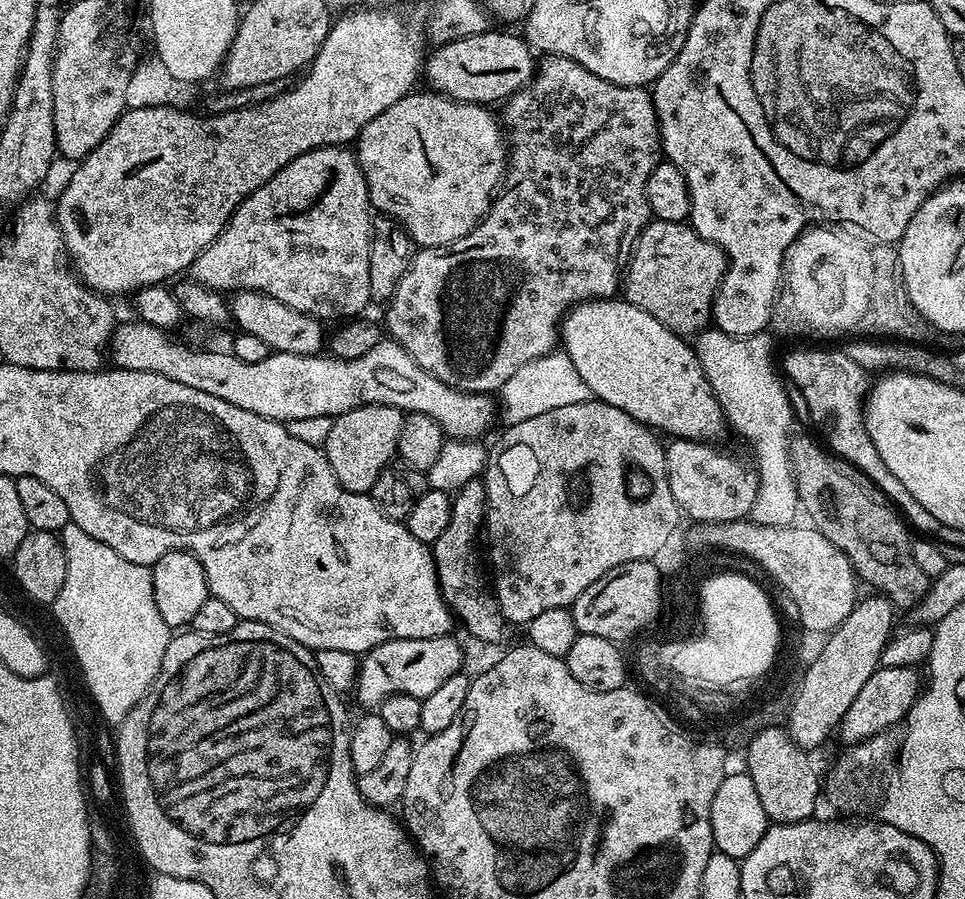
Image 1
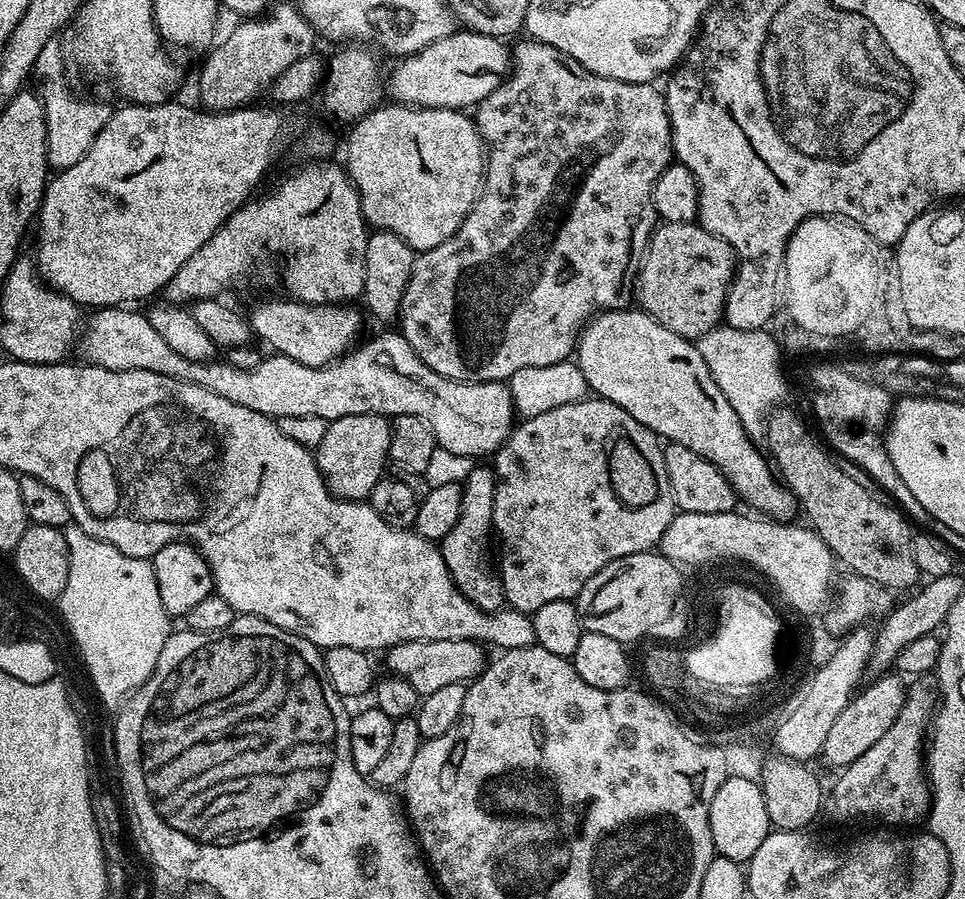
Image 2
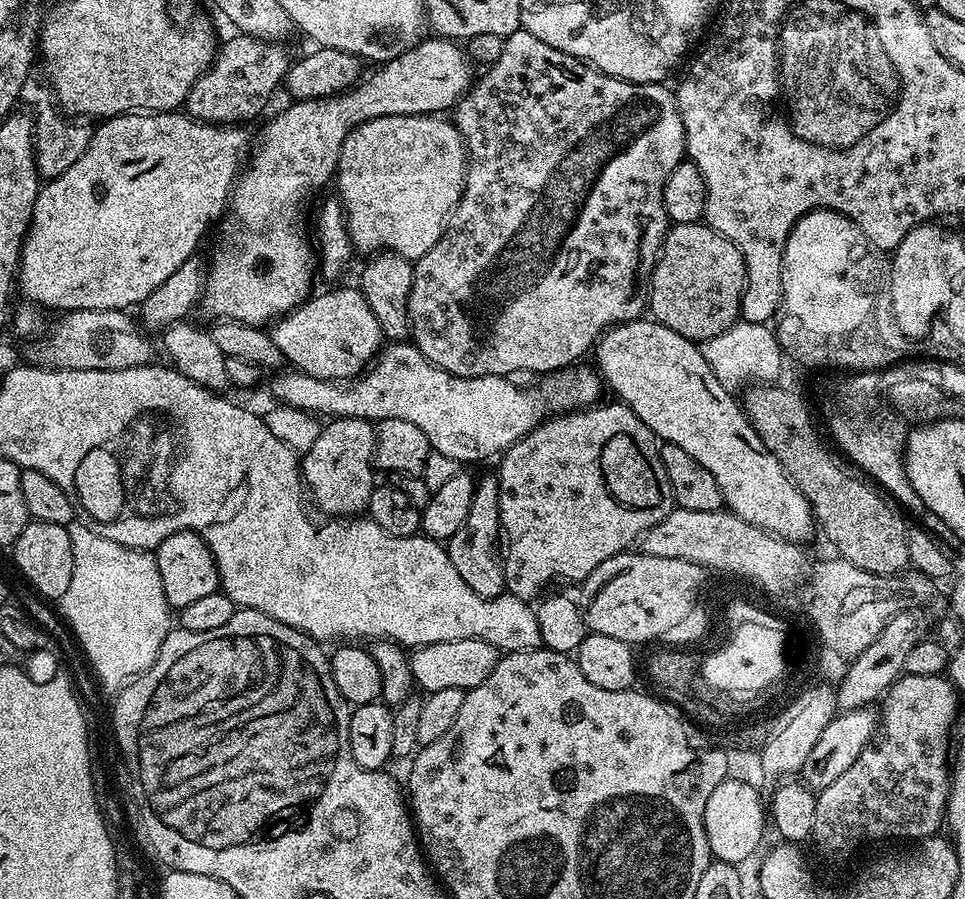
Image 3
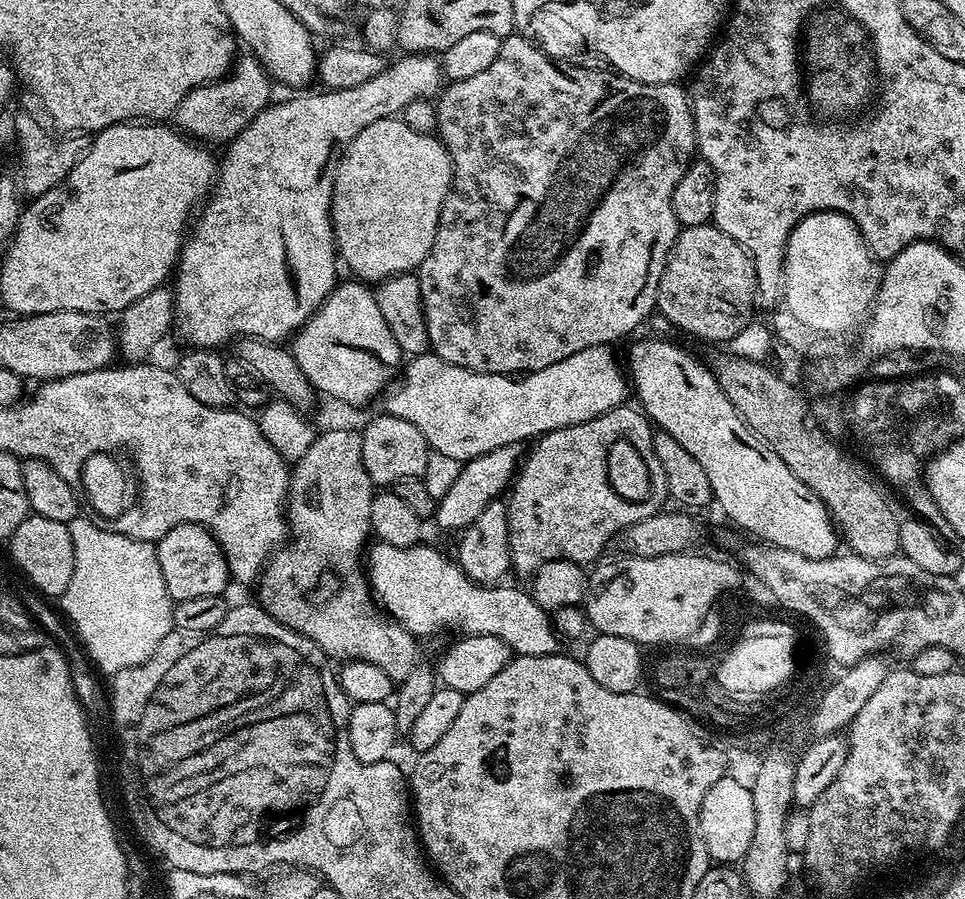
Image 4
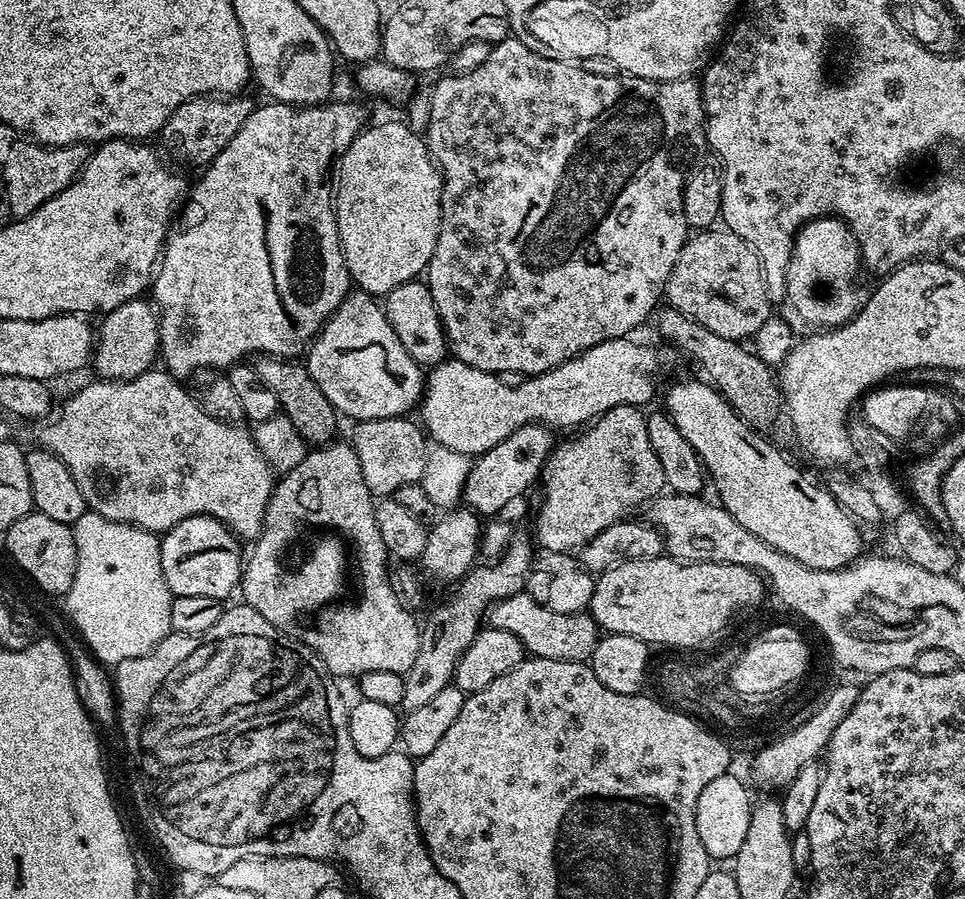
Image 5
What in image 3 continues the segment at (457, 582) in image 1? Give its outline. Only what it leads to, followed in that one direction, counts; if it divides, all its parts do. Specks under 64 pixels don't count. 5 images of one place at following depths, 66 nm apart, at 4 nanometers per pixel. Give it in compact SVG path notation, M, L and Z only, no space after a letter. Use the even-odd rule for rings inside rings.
M495 475L479 477L470 502L470 514L466 514L466 522L447 540L446 547L454 570L462 574L462 582L484 600L493 600L504 588L504 565L498 548L496 552L496 543L501 540L499 479Z

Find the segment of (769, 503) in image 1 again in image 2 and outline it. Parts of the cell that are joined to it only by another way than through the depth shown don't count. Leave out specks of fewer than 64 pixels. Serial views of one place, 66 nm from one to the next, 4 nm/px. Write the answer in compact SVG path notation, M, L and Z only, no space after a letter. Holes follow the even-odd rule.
M718 326L702 334L695 346L698 354L702 354L702 362L706 362L706 370L718 382L718 390L726 394L726 402L738 414L738 422L742 422L746 434L751 440L763 441L768 434L768 417L785 403L784 395L788 392L784 368L780 365L782 351L771 331Z

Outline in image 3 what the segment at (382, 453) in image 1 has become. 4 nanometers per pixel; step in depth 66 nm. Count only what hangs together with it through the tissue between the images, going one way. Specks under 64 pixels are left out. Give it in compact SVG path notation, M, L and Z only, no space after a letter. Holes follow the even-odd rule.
M349 416L329 419L321 427L314 446L310 446L310 450L302 456L302 479L310 493L311 503L316 503L328 518L352 518L363 513L374 487L375 455L373 421Z

